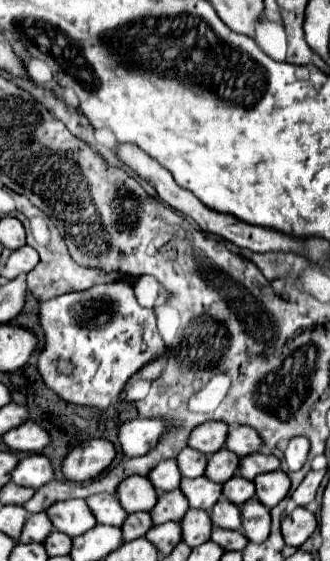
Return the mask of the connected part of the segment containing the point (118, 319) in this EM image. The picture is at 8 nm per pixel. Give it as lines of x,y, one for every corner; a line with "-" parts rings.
125,281
49,299
39,305
37,317
45,333
45,349
39,353
37,371
51,391
73,405
107,409
117,401
127,379
165,351
153,309
141,307
133,287

